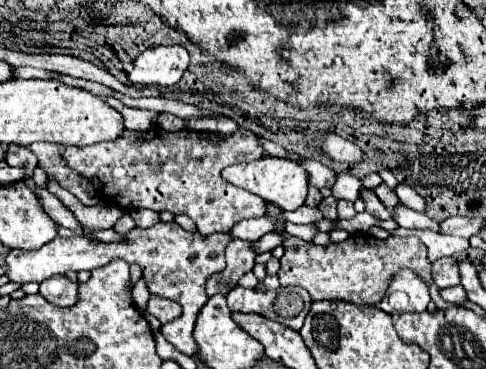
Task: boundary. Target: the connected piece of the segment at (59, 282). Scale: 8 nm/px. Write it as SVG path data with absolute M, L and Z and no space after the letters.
M54 275L40 285L42 297L46 297L50 303L60 307L70 307L76 303L76 289L78 285L64 275Z

